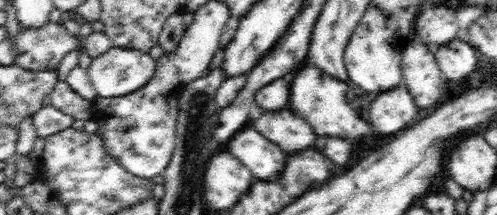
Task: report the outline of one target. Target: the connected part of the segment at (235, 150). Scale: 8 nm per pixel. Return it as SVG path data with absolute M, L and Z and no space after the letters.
M247 125L230 138L225 148L262 182L280 180L282 172L288 166L289 157L285 152L264 138L264 135L251 125Z

